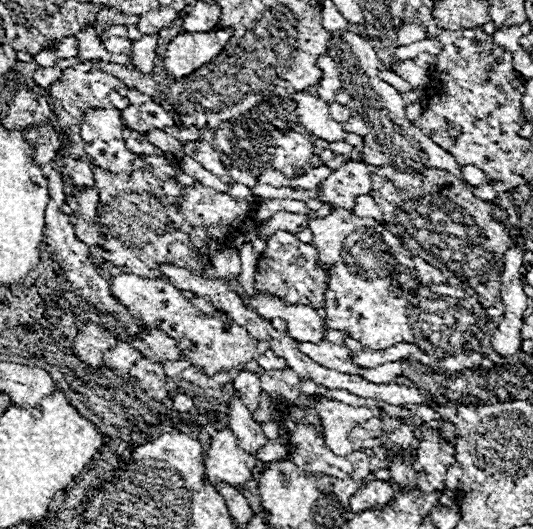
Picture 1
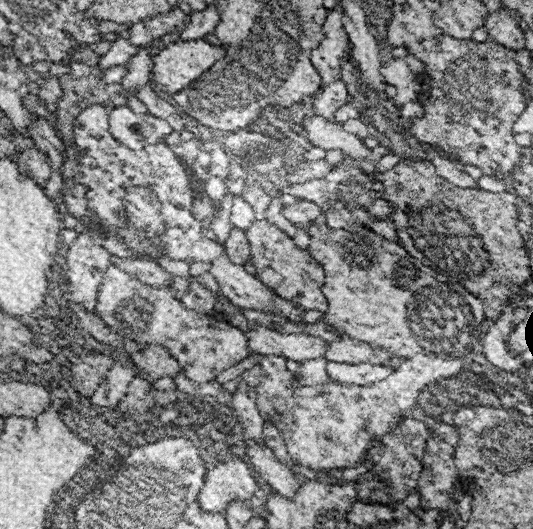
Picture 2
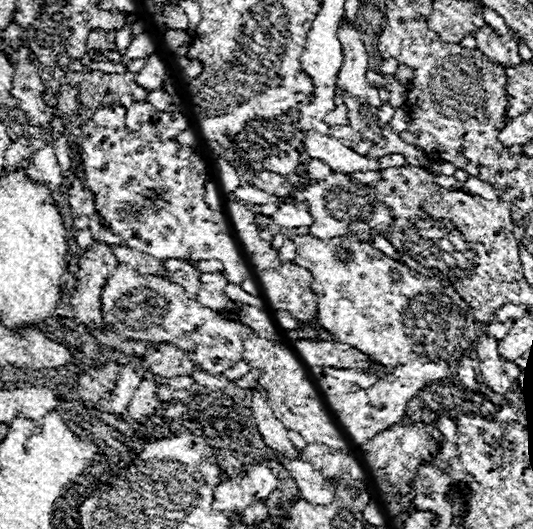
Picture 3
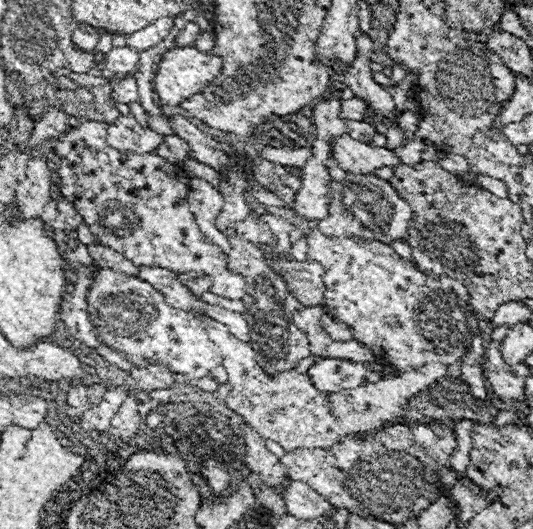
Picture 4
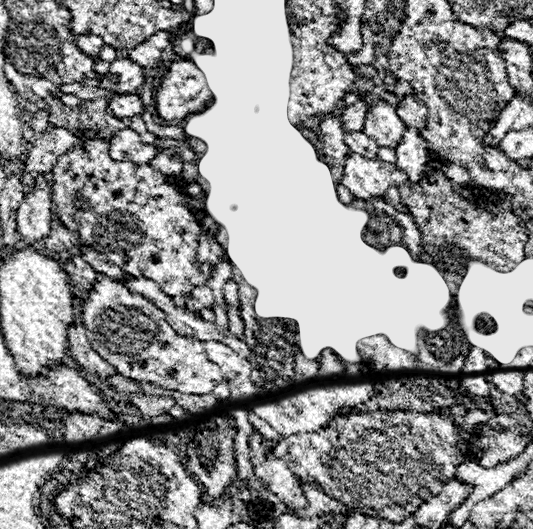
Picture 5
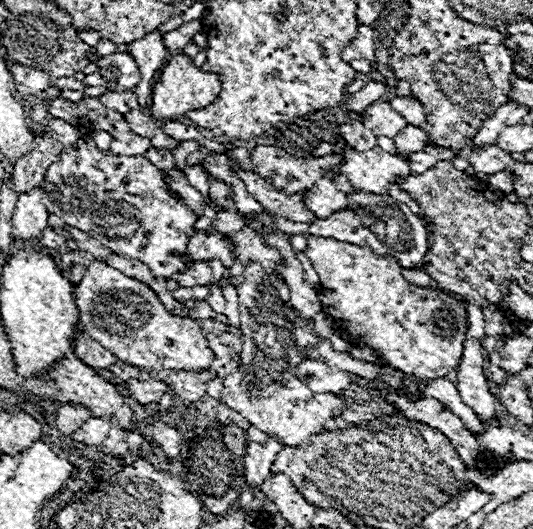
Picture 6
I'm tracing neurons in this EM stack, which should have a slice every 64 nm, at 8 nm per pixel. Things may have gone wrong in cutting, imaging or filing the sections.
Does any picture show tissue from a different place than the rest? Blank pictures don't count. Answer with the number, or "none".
none

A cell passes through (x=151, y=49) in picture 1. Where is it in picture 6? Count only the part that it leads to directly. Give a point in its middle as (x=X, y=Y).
(x=121, y=102)

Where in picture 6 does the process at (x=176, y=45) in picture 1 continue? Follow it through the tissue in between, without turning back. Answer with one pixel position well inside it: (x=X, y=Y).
(x=182, y=87)

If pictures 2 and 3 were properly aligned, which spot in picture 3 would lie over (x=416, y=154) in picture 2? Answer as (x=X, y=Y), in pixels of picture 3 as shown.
(x=405, y=160)

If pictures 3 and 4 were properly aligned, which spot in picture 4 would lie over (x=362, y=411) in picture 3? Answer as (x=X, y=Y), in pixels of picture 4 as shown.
(x=375, y=404)

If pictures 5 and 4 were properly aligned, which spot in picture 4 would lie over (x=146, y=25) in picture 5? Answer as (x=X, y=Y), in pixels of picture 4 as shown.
(x=144, y=16)

